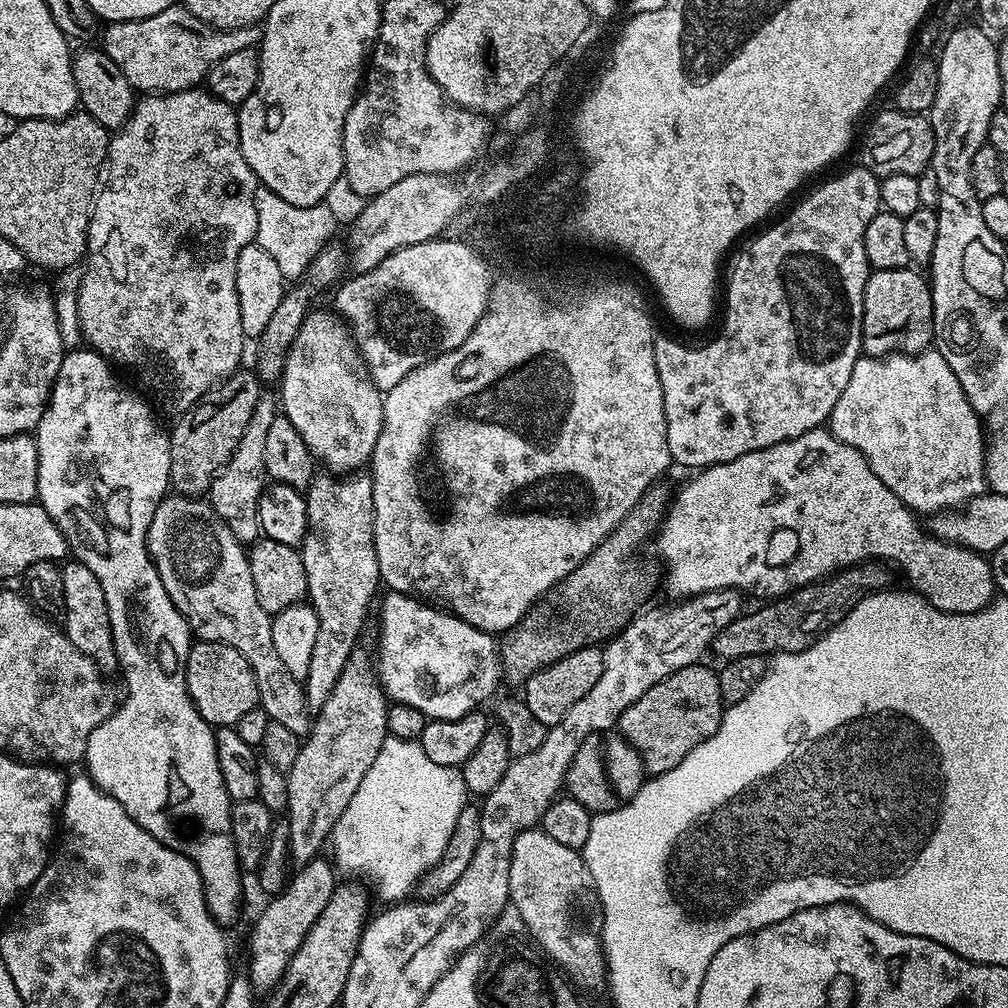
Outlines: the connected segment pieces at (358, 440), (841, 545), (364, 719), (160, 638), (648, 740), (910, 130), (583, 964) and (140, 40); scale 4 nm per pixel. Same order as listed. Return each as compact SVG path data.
M309 311L305 316L291 348L284 356L284 369L278 381L278 404L282 415L294 422L294 430L302 434L302 442L312 451L313 457L325 464L332 474L352 474L369 463L378 442L384 421L384 398L381 389L369 377L361 363L362 357L352 338L352 330L335 311Z
M823 427L816 428L813 432L802 434L793 440L778 442L774 446L766 446L762 450L754 450L750 454L742 454L742 458L734 458L725 464L715 464L712 468L706 468L695 473L693 480L688 480L671 497L670 503L664 513L664 519L660 521L658 535L655 537L656 548L664 559L664 568L668 573L664 576L664 588L672 595L673 601L679 602L690 596L700 596L703 592L713 592L723 588L734 588L741 594L753 592L756 596L768 596L764 598L779 598L795 592L797 588L805 588L816 580L822 580L825 576L831 576L842 568L850 568L853 564L865 562L887 562L889 565L897 564L908 575L908 580L913 589L919 592L929 604L933 604L943 612L977 612L986 607L994 599L997 591L996 583L992 580L992 565L981 553L972 552L969 548L963 548L961 544L947 544L945 540L938 539L919 524L917 513L906 507L886 485L870 470L868 463L858 450L852 446L846 446L831 431Z
M365 627L361 632L358 639L359 646L350 654L338 682L334 682L334 690L330 690L330 698L326 698L326 703L320 707L319 712L315 713L310 731L300 745L298 758L286 774L288 779L286 809L288 858L293 865L309 864L323 853L320 851L329 843L338 818L342 818L346 806L350 806L350 798L354 798L354 790L362 786L362 778L366 778L366 770L374 766L374 758L378 758L385 740L389 739L386 714L390 700L384 693L380 677L377 676L377 665L374 663L373 649L377 647L377 639L378 632L375 627Z
M81 346L75 350L65 351L64 357L62 358L62 366L58 370L56 375L56 382L52 385L52 391L50 393L50 399L44 409L42 418L38 422L38 426L34 430L34 435L36 437L36 445L38 446L38 490L36 495L38 497L38 502L46 510L46 514L50 514L50 518L58 526L58 530L62 530L62 534L66 538L68 543L68 551L79 563L86 566L86 570L90 570L90 574L94 574L94 578L98 578L98 583L102 586L102 592L106 594L106 614L110 614L110 630L112 631L112 637L114 638L114 650L116 651L116 663L118 665L119 675L124 675L124 684L128 687L128 697L121 699L119 701L118 707L114 715L110 718L106 718L106 722L102 722L95 730L90 734L90 738L86 742L86 750L84 751L83 763L88 764L86 768L86 774L91 778L91 780L97 784L106 794L110 794L118 802L118 806L122 806L122 810L126 810L126 814L130 814L130 818L134 818L134 822L138 822L138 826L142 826L142 830L146 830L146 834L150 834L154 838L158 838L158 842L162 842L168 848L179 849L184 855L191 858L194 862L194 866L198 870L198 874L202 878L202 886L204 887L204 897L206 898L206 906L210 910L210 914L218 922L225 922L224 920L232 920L236 916L236 911L240 908L240 876L242 877L242 869L240 863L236 860L236 851L234 850L234 842L232 841L232 836L230 834L230 810L233 806L233 801L228 799L228 791L226 786L222 782L222 770L218 766L218 754L216 753L216 733L214 731L213 725L207 724L204 719L198 714L198 710L194 706L194 702L190 698L190 694L186 690L186 662L188 661L188 651L192 649L194 643L194 633L191 628L188 627L187 622L184 620L184 616L177 608L174 606L174 602L170 602L170 594L166 594L166 586L162 586L162 580L158 578L158 572L154 566L151 558L148 557L148 527L150 522L154 518L154 510L156 505L164 499L166 493L170 488L170 481L168 475L170 474L170 454L168 453L168 436L165 433L160 433L160 428L151 420L152 412L148 409L149 401L145 399L139 391L131 392L128 388L123 388L120 385L120 380L115 376L117 373L114 371L113 365L109 361L105 360L103 356L98 352L93 352L91 348L87 346Z
M704 662L674 670L662 682L650 686L638 702L626 706L618 721L621 736L638 750L649 777L661 776L666 770L674 770L694 746L710 738L718 730L726 705L720 697L720 678L717 669L707 668Z
M897 108L882 111L870 124L862 144L861 167L883 178L890 174L917 176L929 167L935 136L931 123L919 113L906 113Z
M539 826L520 832L518 838L514 838L514 850L510 858L510 890L508 891L508 899L521 925L526 929L526 932L528 928L529 934L540 943L541 950L554 963L561 964L580 984L603 985L605 983L606 965L604 963L604 946L600 942L600 899L596 897L596 887L592 884L592 875L584 864L583 855L577 849L571 848L570 846L562 846L562 842L554 842L554 838L550 838L550 834L546 834L543 828Z
M173 6L141 20L122 20L107 25L102 50L126 74L140 94L185 92L199 85L218 61L234 50L256 48L262 35L259 27L221 30L203 24L183 6Z

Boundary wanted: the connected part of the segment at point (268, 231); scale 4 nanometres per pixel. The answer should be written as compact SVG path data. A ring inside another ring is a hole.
M257 187L258 228L254 243L262 250L266 250L270 258L274 258L278 270L282 270L285 281L299 281L305 275L312 259L333 239L332 231L336 228L336 216L326 205L327 203L317 202L314 206L298 206L278 198L278 194L274 194L269 188Z

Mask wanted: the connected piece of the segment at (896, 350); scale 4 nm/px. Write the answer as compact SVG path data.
M911 267L873 271L864 287L860 323L863 355L894 356L923 352L933 343L932 292L927 279Z

